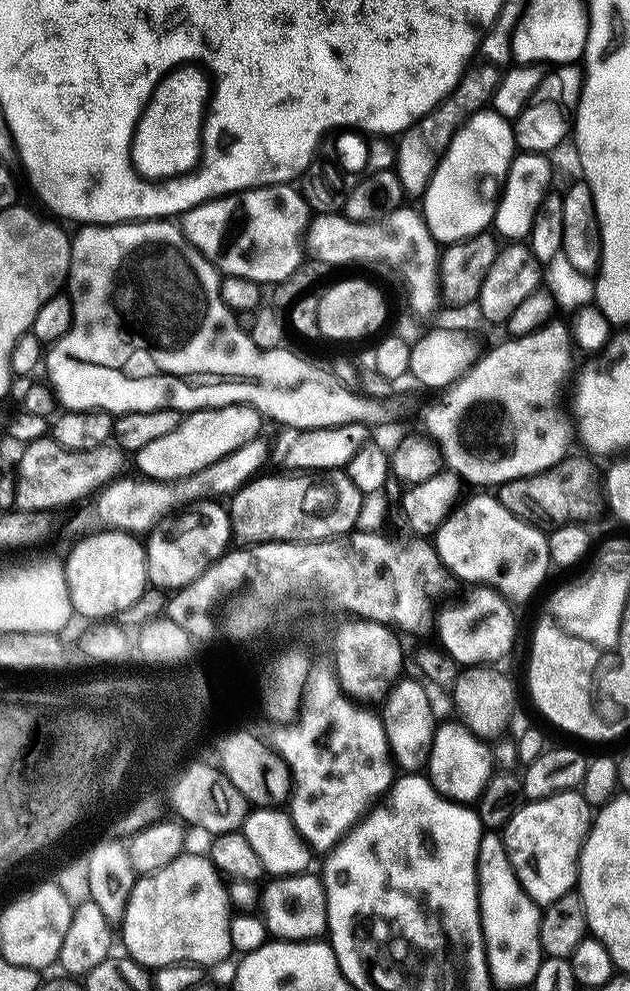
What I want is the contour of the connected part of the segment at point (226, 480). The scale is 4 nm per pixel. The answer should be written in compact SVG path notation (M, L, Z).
M257 438L246 442L246 446L238 446L238 450L226 454L226 458L206 466L206 470L198 470L192 476L187 476L185 480L161 482L147 478L135 478L136 480L117 478L95 497L95 500L97 499L96 510L100 514L101 522L104 523L101 525L118 532L147 534L161 520L197 502L224 498L236 492L263 469L260 467L267 460L268 444L264 438Z

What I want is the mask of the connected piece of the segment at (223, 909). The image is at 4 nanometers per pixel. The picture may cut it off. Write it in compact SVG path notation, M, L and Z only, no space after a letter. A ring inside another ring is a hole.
M181 854L156 871L141 875L137 879L122 921L125 948L123 951L149 970L170 967L174 962L187 962L189 965L201 966L220 964L234 952L230 938L233 915L234 907L229 900L229 885L225 877L217 872L207 855Z

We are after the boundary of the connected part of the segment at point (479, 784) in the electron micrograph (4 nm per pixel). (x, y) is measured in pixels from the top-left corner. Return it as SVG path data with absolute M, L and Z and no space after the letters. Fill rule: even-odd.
M441 723L436 729L431 754L428 756L426 775L443 796L458 804L471 805L484 795L494 775L492 748L481 737L475 736L463 723Z

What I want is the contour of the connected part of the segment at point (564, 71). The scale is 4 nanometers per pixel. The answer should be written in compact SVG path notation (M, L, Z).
M556 66L545 75L544 81L532 96L532 103L514 122L517 149L552 154L567 136L569 139L570 125L580 103L580 95L584 93L585 79L585 73L580 73L576 66Z

